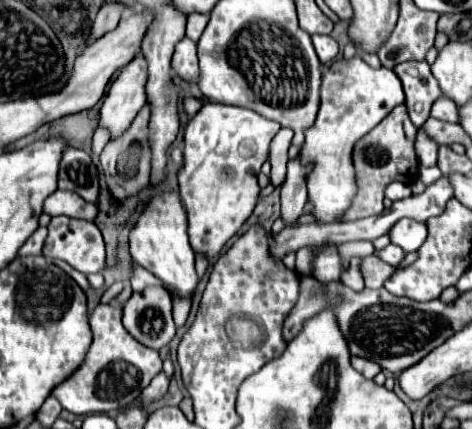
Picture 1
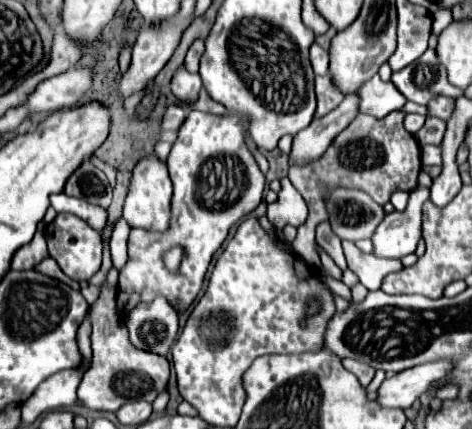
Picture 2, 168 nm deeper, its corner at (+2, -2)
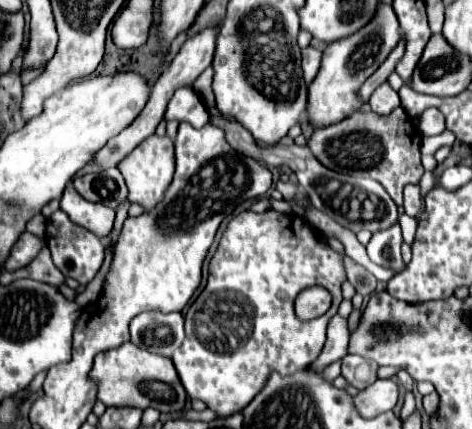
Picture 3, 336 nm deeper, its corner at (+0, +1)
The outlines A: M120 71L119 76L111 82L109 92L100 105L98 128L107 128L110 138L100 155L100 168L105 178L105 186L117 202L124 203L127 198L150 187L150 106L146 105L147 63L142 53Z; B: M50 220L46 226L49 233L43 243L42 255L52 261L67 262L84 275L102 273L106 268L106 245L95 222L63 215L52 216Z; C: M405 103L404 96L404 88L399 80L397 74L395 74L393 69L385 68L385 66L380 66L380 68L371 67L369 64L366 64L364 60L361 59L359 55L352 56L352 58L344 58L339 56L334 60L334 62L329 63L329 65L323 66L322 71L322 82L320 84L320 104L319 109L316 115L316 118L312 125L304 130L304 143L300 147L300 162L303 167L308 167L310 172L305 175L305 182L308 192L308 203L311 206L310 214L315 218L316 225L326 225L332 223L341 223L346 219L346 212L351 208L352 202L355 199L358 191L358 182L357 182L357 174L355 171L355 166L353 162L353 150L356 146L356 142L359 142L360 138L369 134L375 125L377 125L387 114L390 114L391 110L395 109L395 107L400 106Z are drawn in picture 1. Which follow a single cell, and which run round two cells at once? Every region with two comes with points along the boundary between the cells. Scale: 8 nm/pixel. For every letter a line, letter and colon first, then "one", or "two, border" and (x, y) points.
A: two, border (145, 104), (132, 120), (127, 131), (110, 141)
B: one
C: one

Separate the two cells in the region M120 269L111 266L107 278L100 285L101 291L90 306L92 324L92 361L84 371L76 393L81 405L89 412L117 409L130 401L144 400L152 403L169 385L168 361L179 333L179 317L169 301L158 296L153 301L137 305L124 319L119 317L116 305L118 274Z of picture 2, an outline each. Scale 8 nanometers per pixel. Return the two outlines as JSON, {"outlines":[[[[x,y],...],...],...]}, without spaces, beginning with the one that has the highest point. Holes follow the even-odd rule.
{"outlines":[[[[115,265],[111,266],[107,272],[107,278],[100,285],[101,294],[90,306],[93,358],[76,390],[79,402],[89,412],[102,410],[115,413],[117,409],[130,401],[144,400],[152,403],[169,385],[171,363],[168,357],[138,350],[130,342],[124,319],[119,317],[116,305],[119,272],[120,269],[115,268]]],[[[162,296],[137,305],[124,318],[133,347],[168,357],[180,330],[178,314]]]]}

